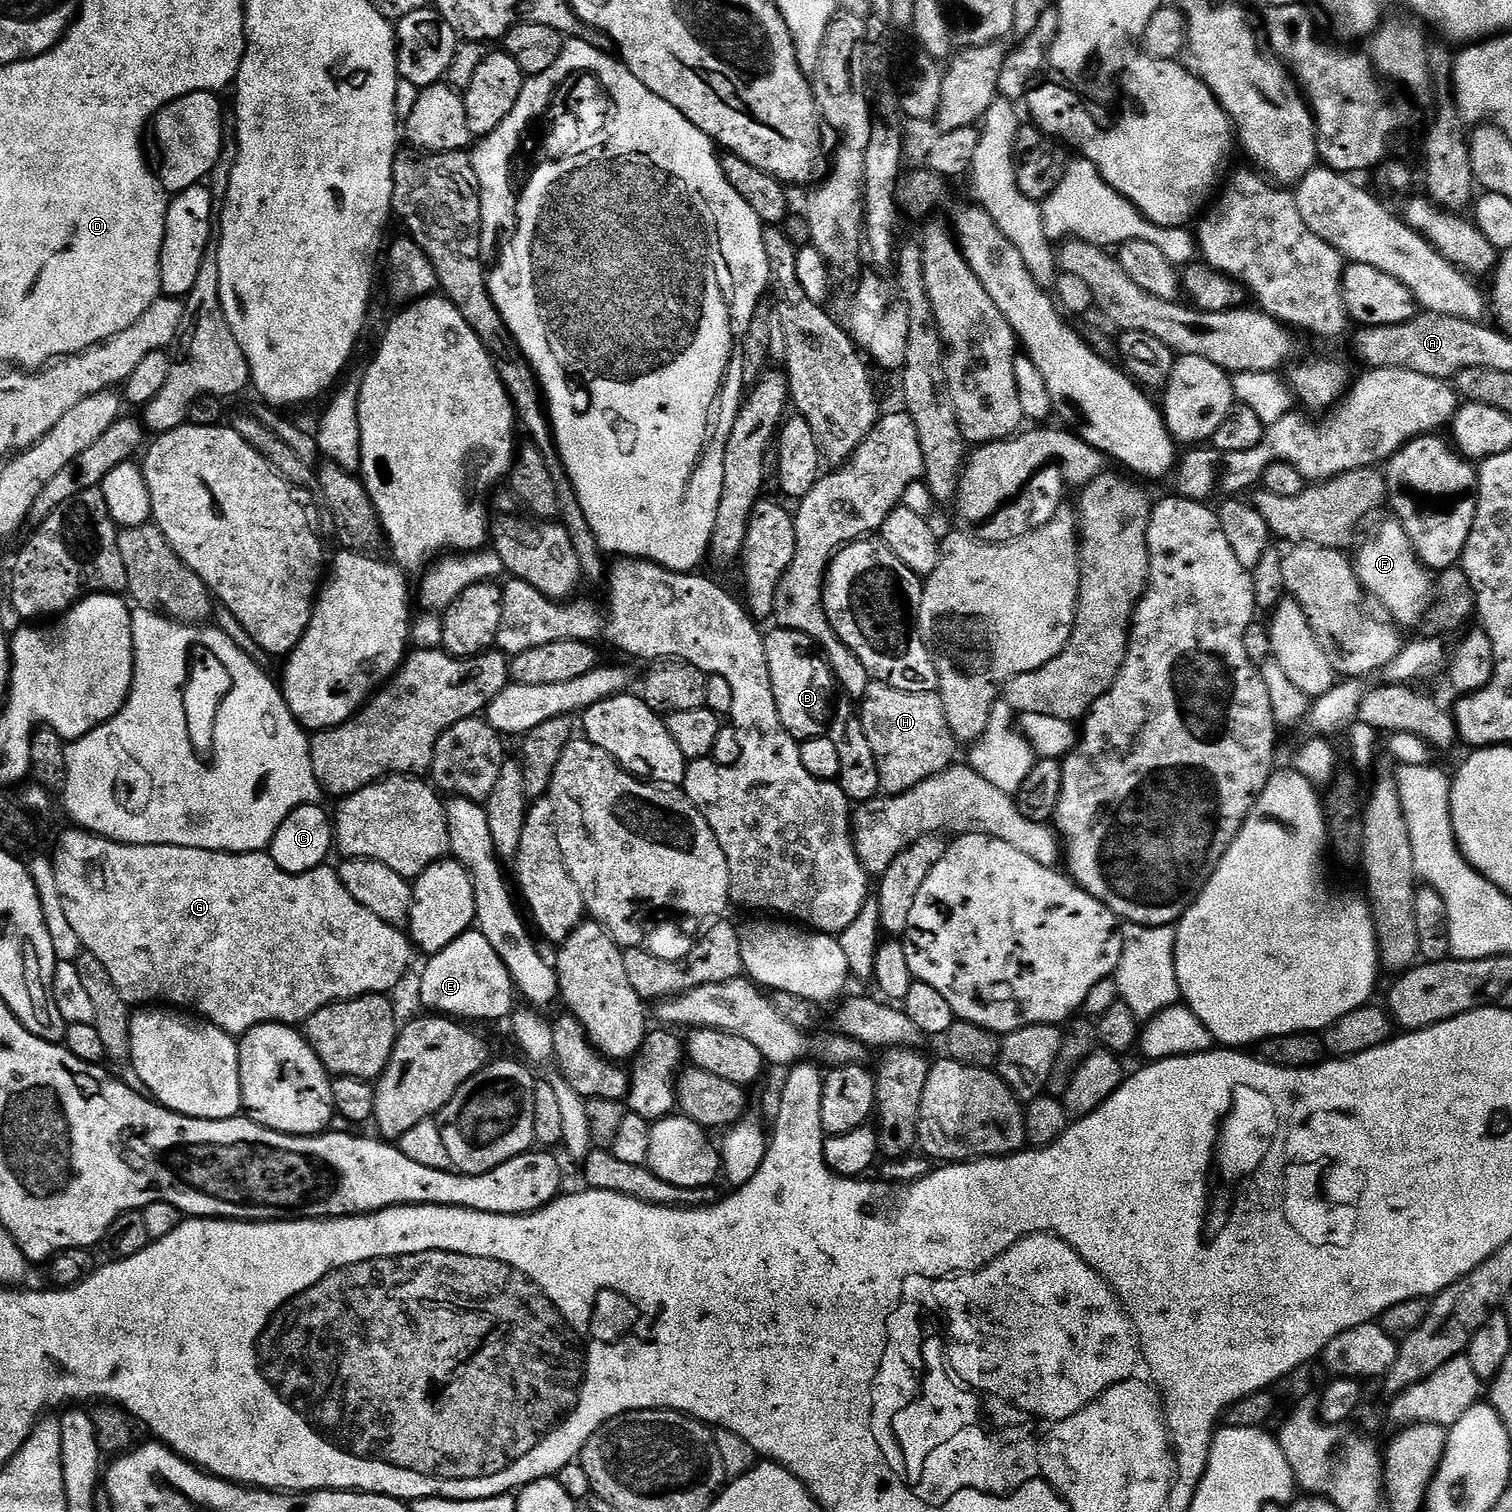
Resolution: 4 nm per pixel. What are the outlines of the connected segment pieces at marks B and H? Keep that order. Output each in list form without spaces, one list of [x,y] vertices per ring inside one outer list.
[[[779,626],[773,629],[772,633],[769,631],[765,635],[764,645],[766,662],[770,666],[770,686],[778,706],[778,718],[782,718],[782,726],[786,726],[788,733],[798,742],[825,735],[834,715],[834,681],[828,661],[806,634]]]
[[[873,682],[859,701],[858,715],[878,762],[883,795],[902,794],[918,786],[918,782],[926,782],[926,778],[945,772],[953,763],[952,755],[958,749],[958,742],[952,737],[944,703],[936,692],[894,690],[888,684]]]

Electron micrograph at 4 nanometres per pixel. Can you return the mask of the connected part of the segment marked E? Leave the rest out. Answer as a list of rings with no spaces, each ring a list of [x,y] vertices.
[[[479,930],[464,932],[453,944],[435,953],[429,960],[432,961],[425,966],[424,977],[420,980],[420,1000],[428,1007],[425,1009],[465,1021],[507,1021],[511,1017],[514,1011],[512,976],[502,958],[494,954],[494,946],[486,942]]]

